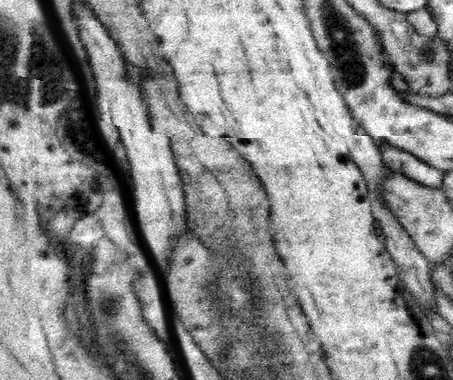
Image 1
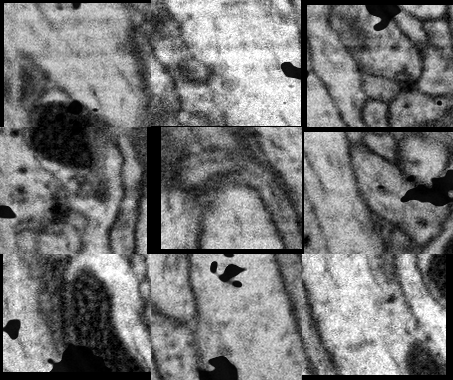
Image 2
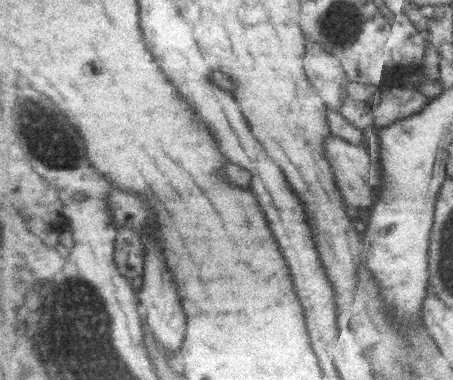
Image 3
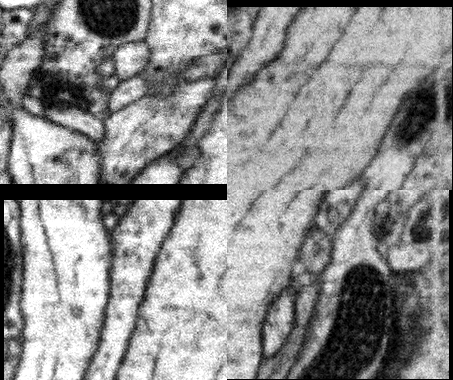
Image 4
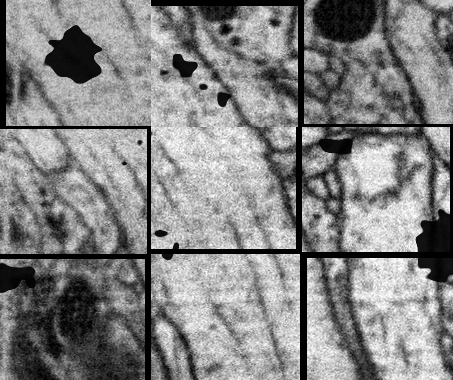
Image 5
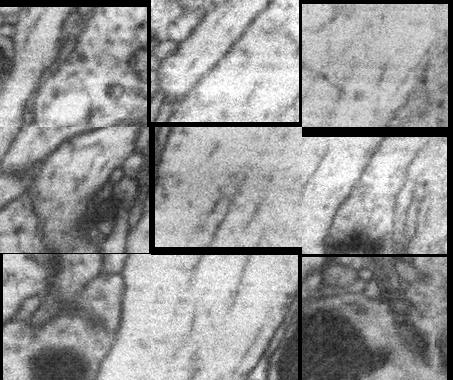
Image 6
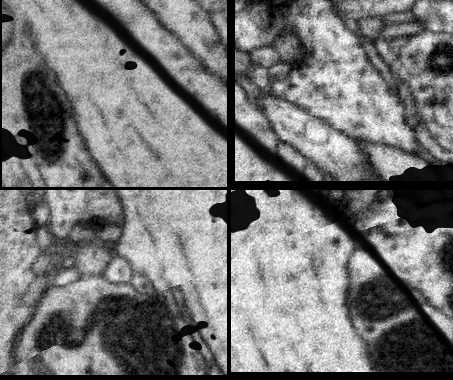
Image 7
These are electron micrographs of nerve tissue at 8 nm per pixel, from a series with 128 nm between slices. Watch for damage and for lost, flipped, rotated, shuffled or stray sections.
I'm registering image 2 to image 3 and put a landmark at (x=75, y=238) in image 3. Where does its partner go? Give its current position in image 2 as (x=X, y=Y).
(x=74, y=228)

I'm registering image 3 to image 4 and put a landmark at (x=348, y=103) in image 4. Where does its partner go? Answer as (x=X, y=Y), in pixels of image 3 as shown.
(x=100, y=107)

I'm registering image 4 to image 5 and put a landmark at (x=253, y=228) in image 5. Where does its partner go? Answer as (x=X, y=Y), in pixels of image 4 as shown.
(x=197, y=242)

